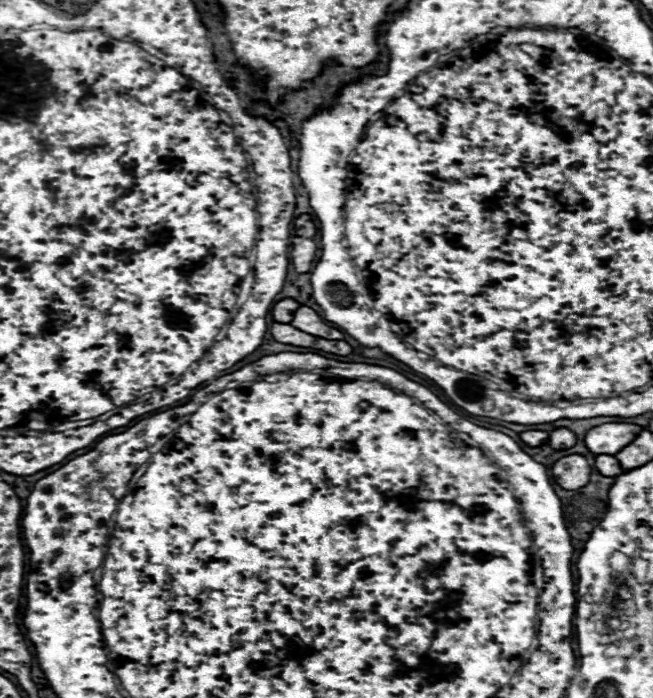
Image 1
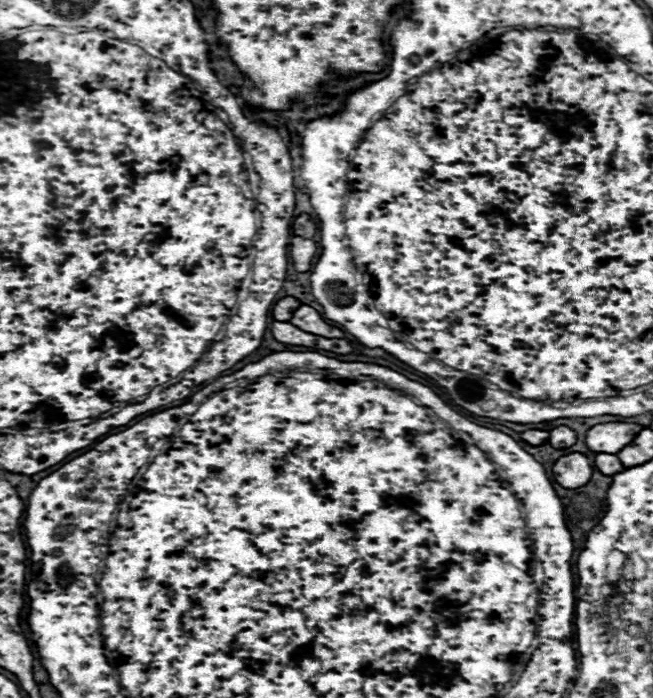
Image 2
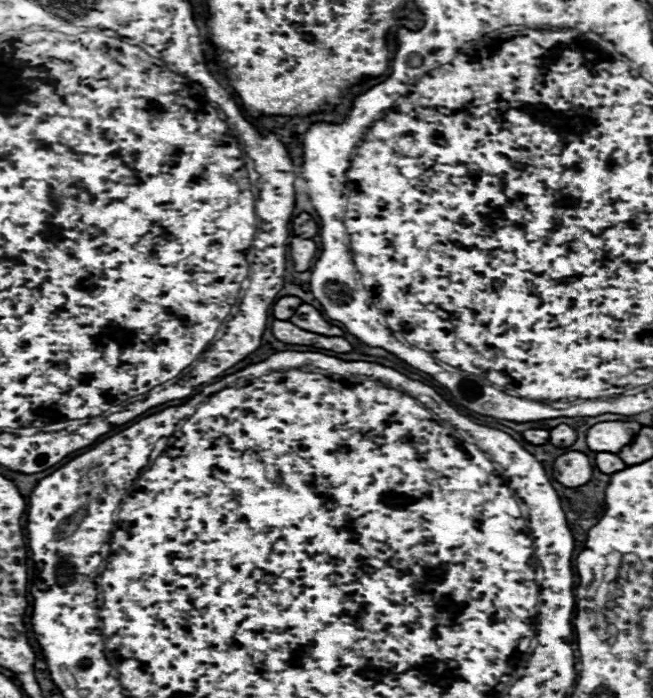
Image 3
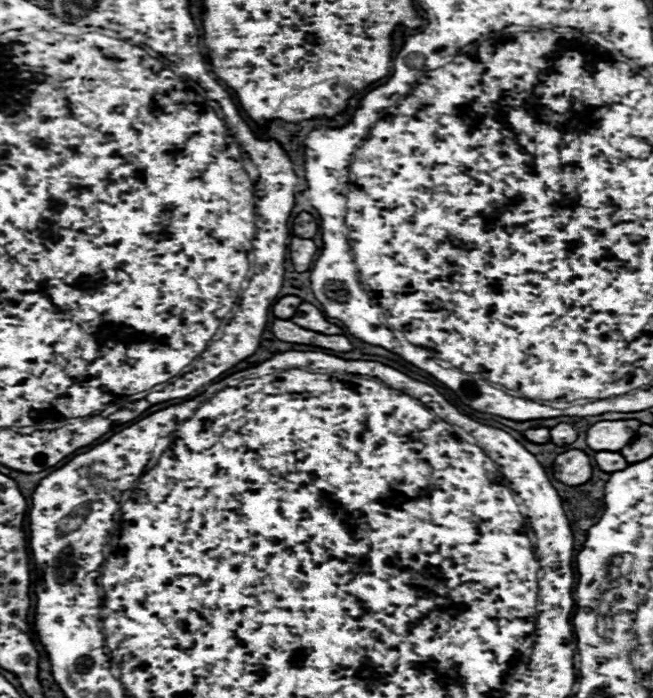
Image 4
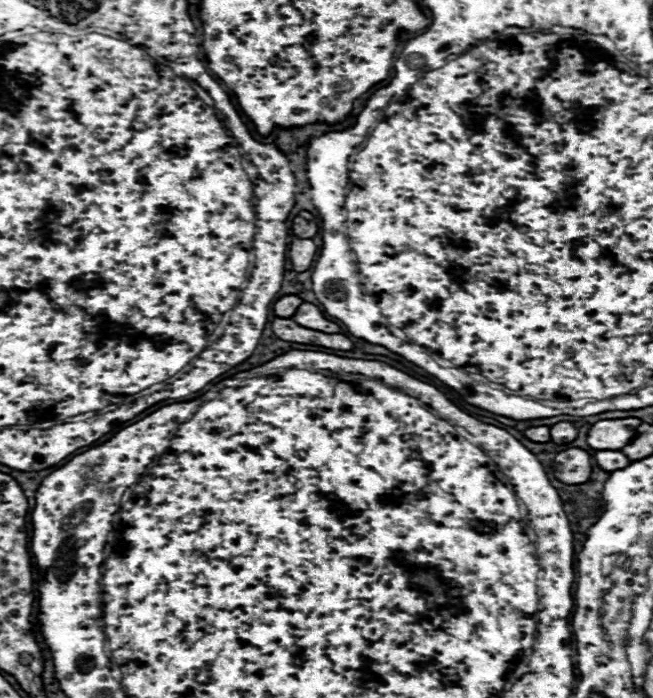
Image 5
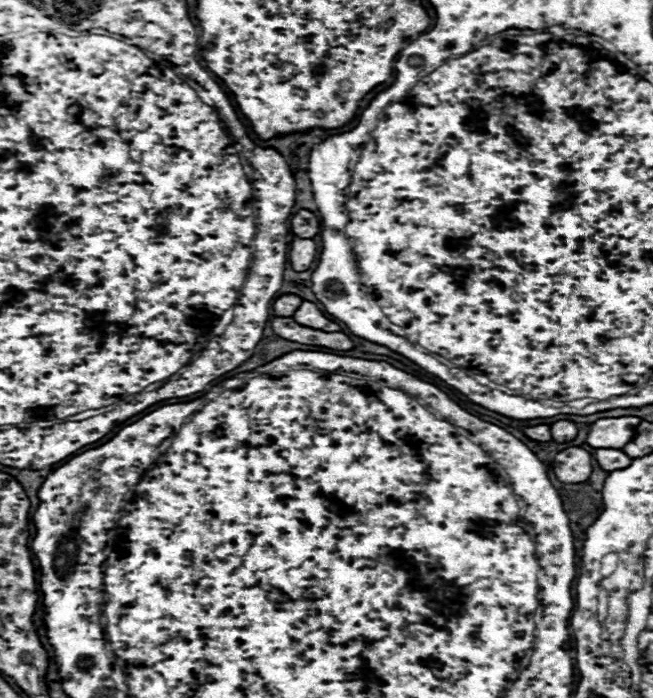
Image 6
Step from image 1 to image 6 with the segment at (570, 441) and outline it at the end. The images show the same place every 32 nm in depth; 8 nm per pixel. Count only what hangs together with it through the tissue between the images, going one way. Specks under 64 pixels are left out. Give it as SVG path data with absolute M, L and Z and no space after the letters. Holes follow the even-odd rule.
M558 420L558 422L554 422L550 428L552 428L552 440L556 440L556 442L574 440L576 434L578 434L576 424L570 422L570 420Z

